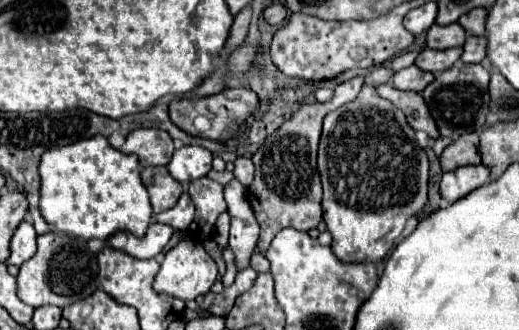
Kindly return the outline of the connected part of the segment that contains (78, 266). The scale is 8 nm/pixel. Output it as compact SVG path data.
M43 234L37 238L37 254L23 262L19 274L17 274L17 296L33 306L71 306L77 300L87 298L97 290L95 284L95 266L93 266L93 254L87 248L85 240L71 238L71 236L59 236L59 234Z

